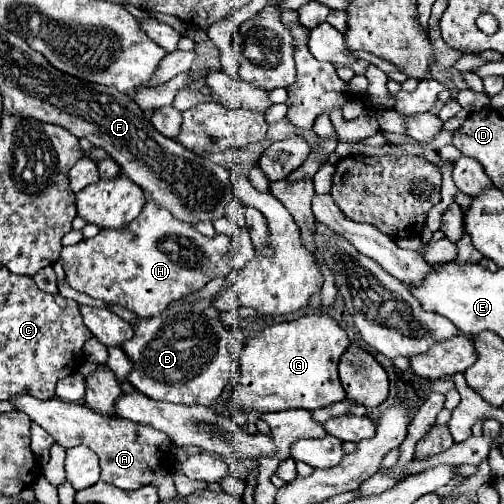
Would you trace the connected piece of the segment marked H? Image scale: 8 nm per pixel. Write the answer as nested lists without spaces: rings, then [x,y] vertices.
[[[147,202],[141,214],[135,218],[135,222],[131,222],[127,228],[131,234],[119,234],[119,230],[101,230],[95,238],[81,240],[75,246],[65,246],[61,250],[61,260],[71,288],[89,294],[91,298],[99,298],[109,304],[123,306],[141,318],[159,316],[173,300],[191,294],[203,288],[209,280],[217,278],[219,264],[225,262],[229,252],[227,236],[217,234],[215,238],[207,238],[187,222],[173,218],[171,212],[159,208],[155,202]]]

